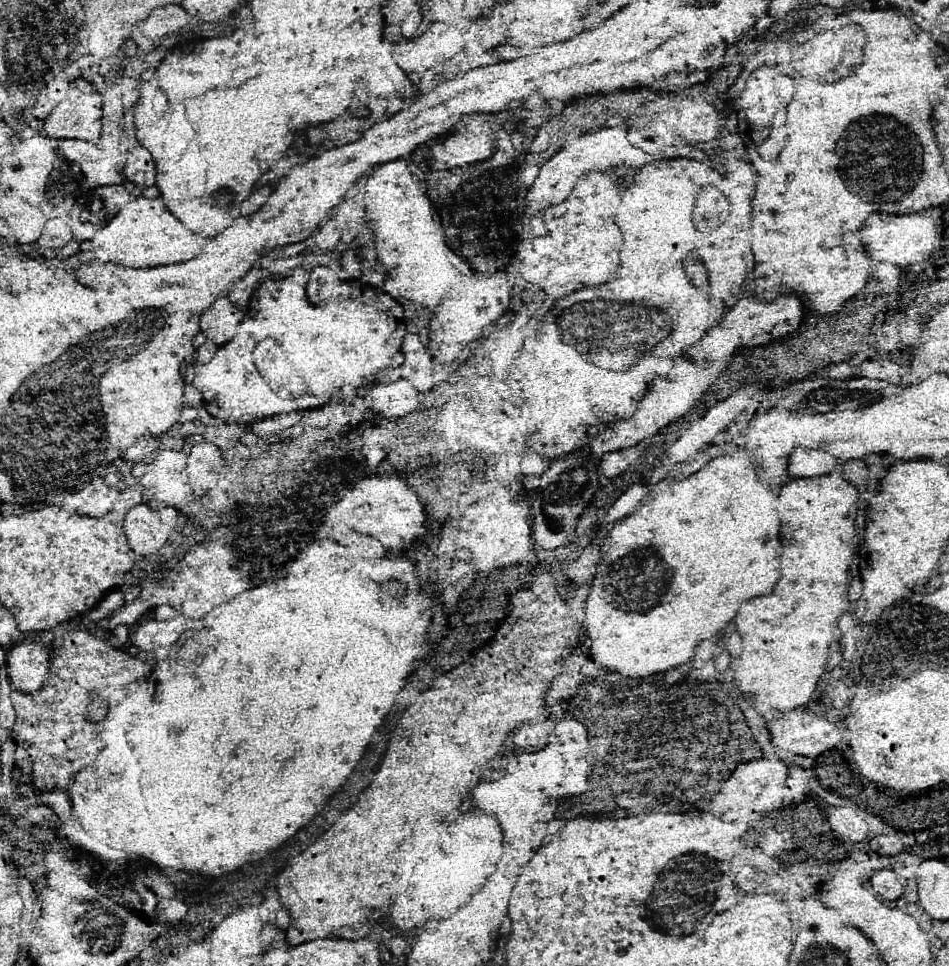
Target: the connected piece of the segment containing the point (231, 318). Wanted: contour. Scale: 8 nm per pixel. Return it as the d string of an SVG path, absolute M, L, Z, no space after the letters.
M221 297L203 311L199 327L213 343L225 345L235 337L239 323L241 323L239 309L233 307L225 297Z

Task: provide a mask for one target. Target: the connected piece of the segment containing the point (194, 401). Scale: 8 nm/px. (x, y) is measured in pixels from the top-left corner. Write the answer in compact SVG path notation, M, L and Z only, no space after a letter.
M187 385L187 387L185 387L185 403L187 403L187 407L191 407L191 409L195 409L195 411L201 407L199 391L197 391L193 385Z

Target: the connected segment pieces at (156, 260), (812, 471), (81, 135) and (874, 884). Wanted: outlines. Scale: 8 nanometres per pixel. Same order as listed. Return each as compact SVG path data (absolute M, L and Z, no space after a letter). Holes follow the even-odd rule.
M137 197L131 199L119 215L99 229L91 239L91 247L99 263L121 263L127 267L153 267L167 263L183 263L199 255L203 241L193 235L165 205L163 197Z
M801 449L791 455L791 475L803 475L803 477L813 477L813 475L827 475L833 471L837 459L827 453L827 451L811 451L811 449Z
M67 63L61 67L55 67L52 72L57 77L57 85L61 89L61 99L57 101L57 105L53 107L53 111L49 113L49 117L43 121L45 125L45 133L49 137L73 137L73 139L83 139L87 143L95 143L101 131L101 111L103 111L103 97L101 93L83 79L83 75L79 77L71 77L71 63ZM64 72L64 77L60 75Z
M881 869L871 877L871 891L885 903L893 903L903 895L903 881L891 869Z

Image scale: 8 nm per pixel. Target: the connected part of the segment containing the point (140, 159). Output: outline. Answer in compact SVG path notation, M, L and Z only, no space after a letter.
M137 147L125 157L125 175L143 187L157 183L157 167L145 147Z

